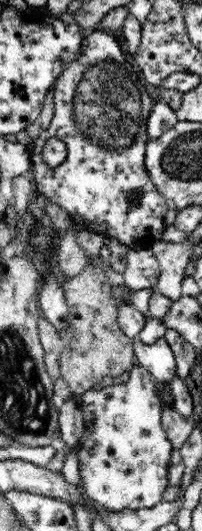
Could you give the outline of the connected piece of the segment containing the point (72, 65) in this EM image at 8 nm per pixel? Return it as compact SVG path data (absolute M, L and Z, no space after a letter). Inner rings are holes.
M94 28L90 31L90 36L88 36L88 38L84 36L84 39L80 42L79 49L75 52L75 57L61 72L60 78L57 78L56 82L54 82L54 114L51 124L47 129L41 130L39 137L31 143L32 146L28 146L32 180L39 194L45 196L46 202L49 202L49 204L56 204L64 209L64 212L68 213L68 216L75 224L79 224L83 226L84 229L101 234L106 238L114 238L124 243L124 245L128 246L130 249L151 250L157 242L163 240L162 233L166 227L164 224L164 216L166 216L166 212L169 210L165 198L161 196L158 189L152 183L147 167L145 166L145 148L150 139L147 135L147 122L151 114L153 100L152 97L148 95L148 92L146 92L146 87L142 84L142 81L140 81L140 77L138 77L132 65L124 58L124 52L120 50L118 40L116 40L114 36L110 36L110 34L104 34L104 31L106 31L106 29ZM48 138L57 138L67 144L67 155L64 162L61 162L55 167L48 167L46 161L42 159L41 151ZM131 192L141 192L142 195L134 195L133 201L130 201L129 194Z

